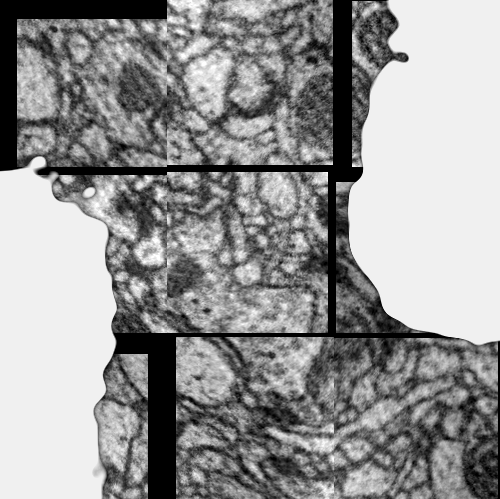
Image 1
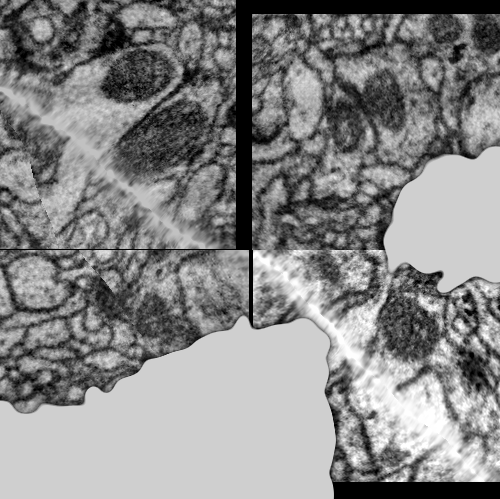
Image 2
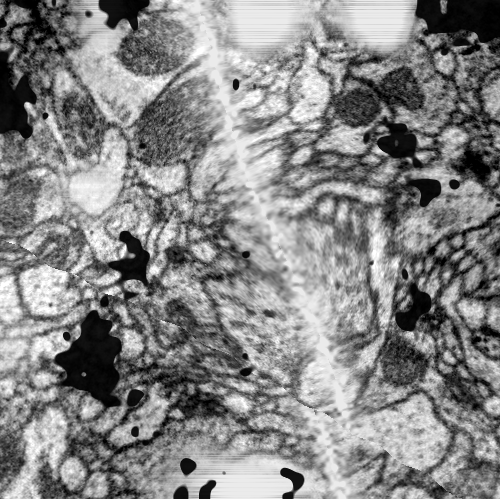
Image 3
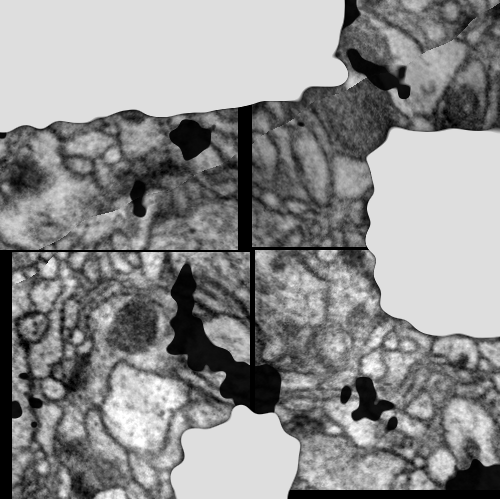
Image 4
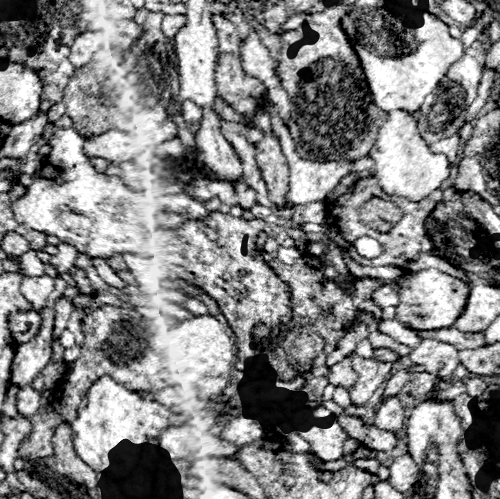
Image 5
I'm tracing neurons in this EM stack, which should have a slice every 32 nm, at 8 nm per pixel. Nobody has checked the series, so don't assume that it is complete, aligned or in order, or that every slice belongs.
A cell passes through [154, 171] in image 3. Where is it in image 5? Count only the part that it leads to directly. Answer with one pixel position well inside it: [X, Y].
[307, 183]

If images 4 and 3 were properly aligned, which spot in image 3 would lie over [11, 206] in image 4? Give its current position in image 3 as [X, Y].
[489, 190]

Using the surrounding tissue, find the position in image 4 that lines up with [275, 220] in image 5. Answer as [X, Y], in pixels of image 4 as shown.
[314, 218]

